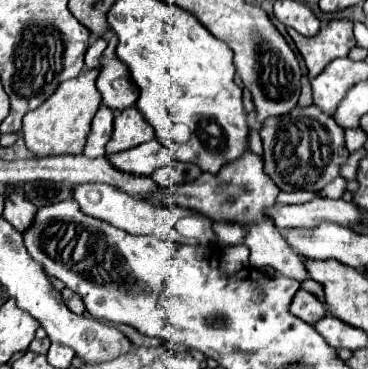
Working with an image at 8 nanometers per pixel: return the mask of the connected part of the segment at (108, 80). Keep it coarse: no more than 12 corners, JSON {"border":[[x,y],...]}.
{"border":[[116,35],[108,37],[98,75],[102,103],[124,111],[138,101],[138,85],[116,59]]}

